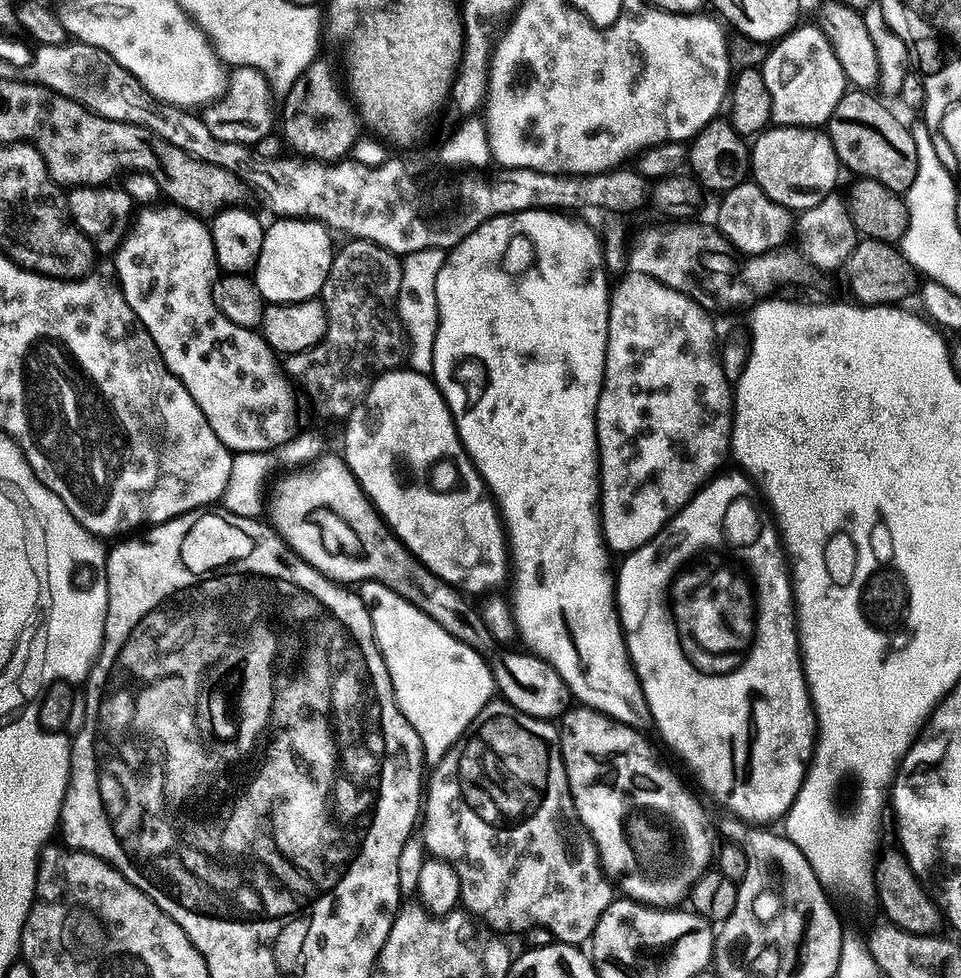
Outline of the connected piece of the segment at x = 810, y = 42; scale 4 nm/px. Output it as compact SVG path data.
M815 23L797 26L787 36L780 37L768 49L762 71L766 90L770 90L771 123L790 128L827 125L834 106L849 87L842 66L822 30Z

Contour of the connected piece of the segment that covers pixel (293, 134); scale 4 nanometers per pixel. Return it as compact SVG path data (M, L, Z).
M317 58L309 65L304 73L290 86L287 95L283 97L284 102L284 132L282 139L289 149L293 148L301 157L309 156L312 160L340 160L351 153L352 145L358 139L356 124L358 128L358 114L340 88L336 85L336 78L329 66Z

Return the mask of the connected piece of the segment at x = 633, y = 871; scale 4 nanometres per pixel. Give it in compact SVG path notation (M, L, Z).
M583 706L569 707L568 711L558 720L558 731L560 733L560 753L562 762L566 766L566 778L570 786L570 794L574 798L574 806L578 810L578 818L583 822L584 828L592 836L592 841L596 843L596 852L600 855L600 867L604 869L605 876L615 882L625 897L629 900L639 900L641 904L655 906L657 908L671 909L679 900L687 901L694 885L700 881L700 875L709 871L711 862L714 860L714 853L717 851L716 836L717 829L714 827L714 820L708 817L706 809L700 805L700 800L656 757L654 749L648 745L648 740L644 737L643 731L631 728L625 724L619 724L617 720L612 720L608 716L596 712L593 708Z

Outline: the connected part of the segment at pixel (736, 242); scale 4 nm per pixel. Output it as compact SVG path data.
M745 180L721 195L716 214L716 227L721 236L743 255L756 255L783 247L793 235L796 218L793 211L774 202L753 180Z

